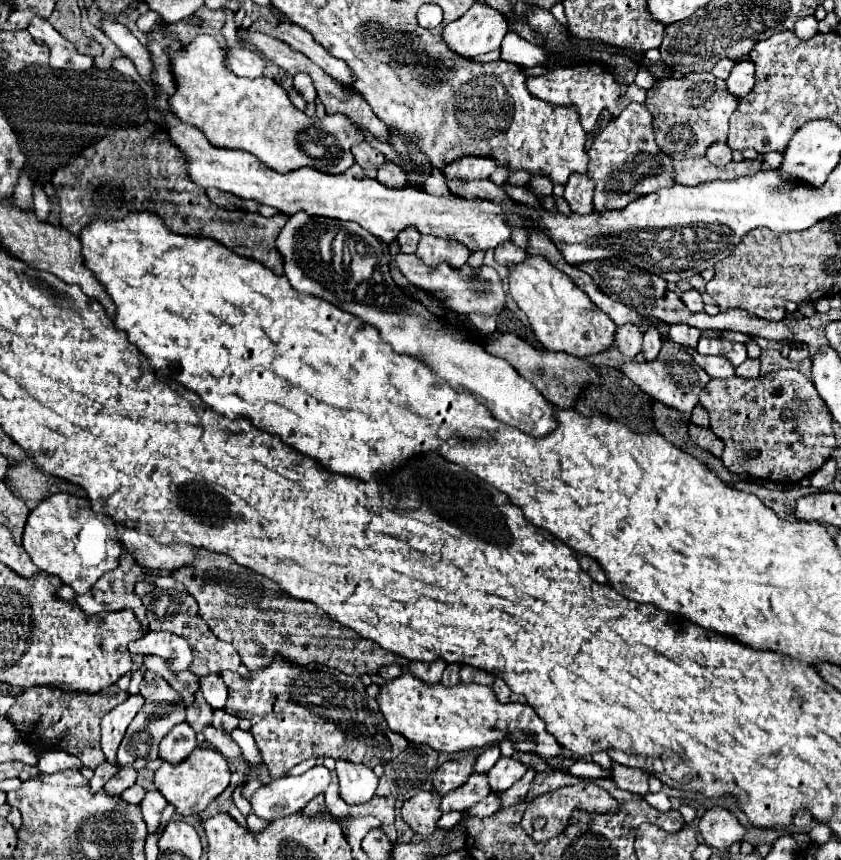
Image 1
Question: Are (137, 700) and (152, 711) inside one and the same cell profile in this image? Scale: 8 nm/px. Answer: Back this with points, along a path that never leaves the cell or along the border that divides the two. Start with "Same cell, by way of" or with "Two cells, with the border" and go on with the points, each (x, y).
Two cells, with the border (117, 764), (118, 747), (120, 747), (129, 724), (131, 724), (133, 718), (135, 718), (137, 712), (141, 710), (146, 701)

